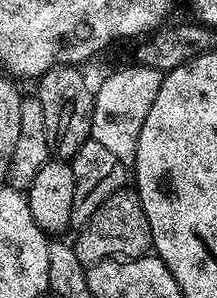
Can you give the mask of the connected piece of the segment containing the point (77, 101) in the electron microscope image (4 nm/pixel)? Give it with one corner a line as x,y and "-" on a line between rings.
56,65
38,78
35,96
45,116
46,139
58,160
69,161
90,140
94,92
76,66

